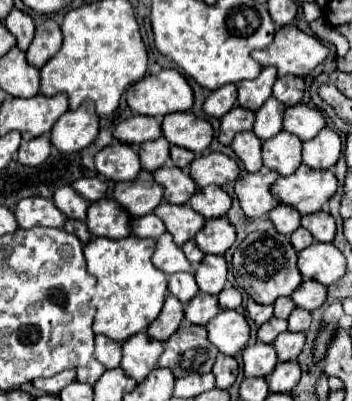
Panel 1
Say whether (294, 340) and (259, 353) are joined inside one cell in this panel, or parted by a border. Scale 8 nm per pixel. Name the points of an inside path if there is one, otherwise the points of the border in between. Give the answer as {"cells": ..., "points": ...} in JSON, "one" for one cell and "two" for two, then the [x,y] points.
{"cells":"two","points":[[272,343],[272,346],[274,346],[274,348],[276,349],[279,361]]}

